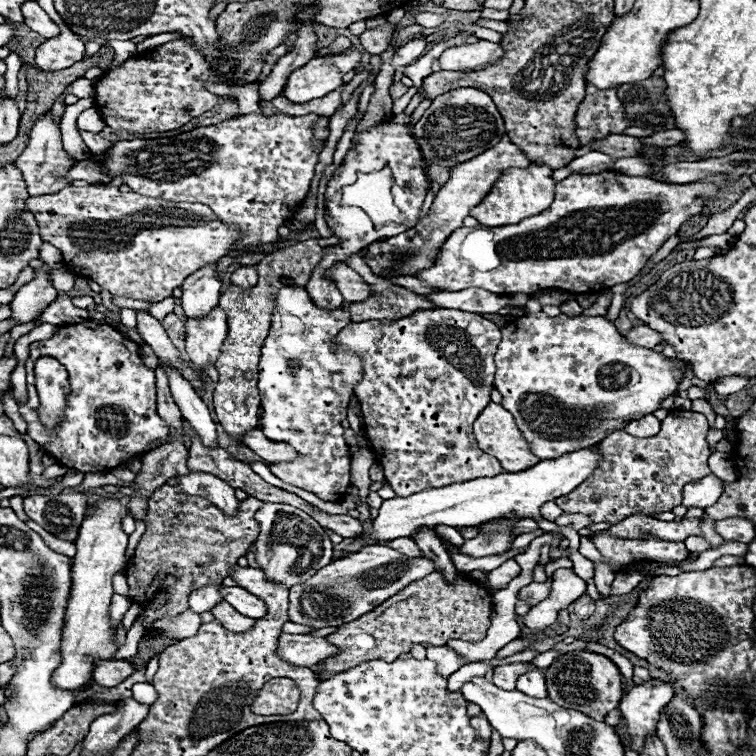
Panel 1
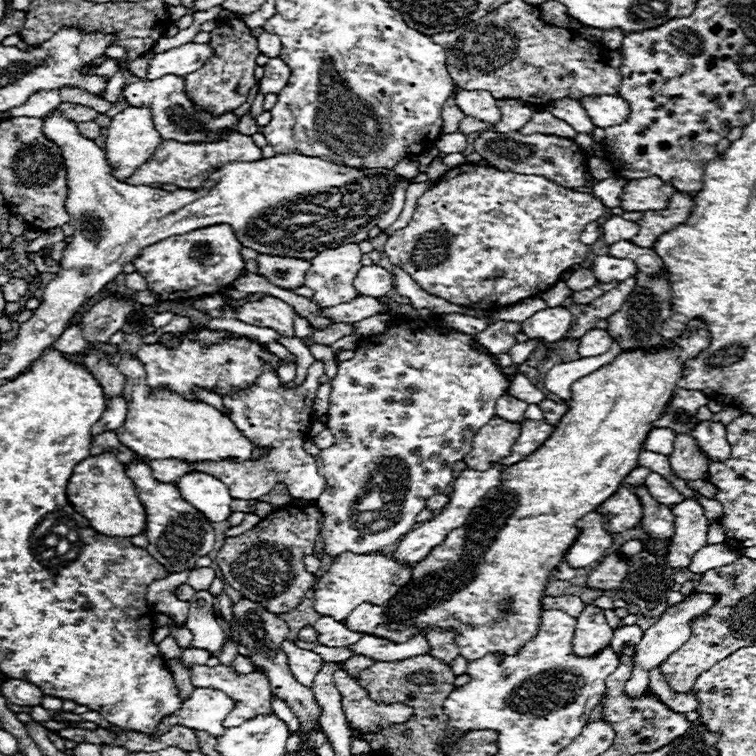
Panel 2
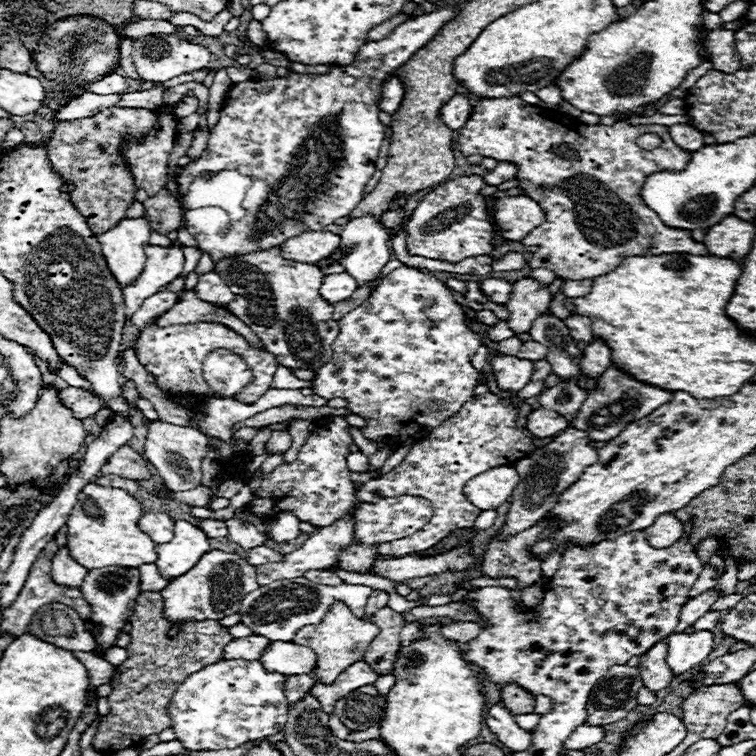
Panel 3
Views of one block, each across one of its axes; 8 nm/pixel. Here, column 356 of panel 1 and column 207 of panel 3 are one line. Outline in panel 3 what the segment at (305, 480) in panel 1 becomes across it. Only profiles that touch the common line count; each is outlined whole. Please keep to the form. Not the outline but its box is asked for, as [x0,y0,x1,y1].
[204,350,252,398]

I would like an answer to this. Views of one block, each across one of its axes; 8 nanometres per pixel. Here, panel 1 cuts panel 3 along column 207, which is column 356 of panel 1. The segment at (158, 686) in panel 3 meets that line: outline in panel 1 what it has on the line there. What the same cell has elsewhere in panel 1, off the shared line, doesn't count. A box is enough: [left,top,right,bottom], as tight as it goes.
[318,572,492,678]

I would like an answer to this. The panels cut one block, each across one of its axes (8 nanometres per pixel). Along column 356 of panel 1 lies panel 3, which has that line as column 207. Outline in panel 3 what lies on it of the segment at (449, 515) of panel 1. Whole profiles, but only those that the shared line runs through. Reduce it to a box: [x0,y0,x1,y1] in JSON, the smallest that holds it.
[156,520,210,580]

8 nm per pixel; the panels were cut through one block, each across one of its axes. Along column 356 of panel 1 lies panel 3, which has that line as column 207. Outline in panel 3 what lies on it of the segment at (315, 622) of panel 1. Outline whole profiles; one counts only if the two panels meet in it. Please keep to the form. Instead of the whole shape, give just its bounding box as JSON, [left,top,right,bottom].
[160,550,256,620]

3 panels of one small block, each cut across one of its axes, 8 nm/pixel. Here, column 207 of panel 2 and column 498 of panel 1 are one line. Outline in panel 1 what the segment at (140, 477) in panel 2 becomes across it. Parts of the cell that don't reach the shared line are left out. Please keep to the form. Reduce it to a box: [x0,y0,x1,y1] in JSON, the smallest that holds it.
[446,516,520,558]

